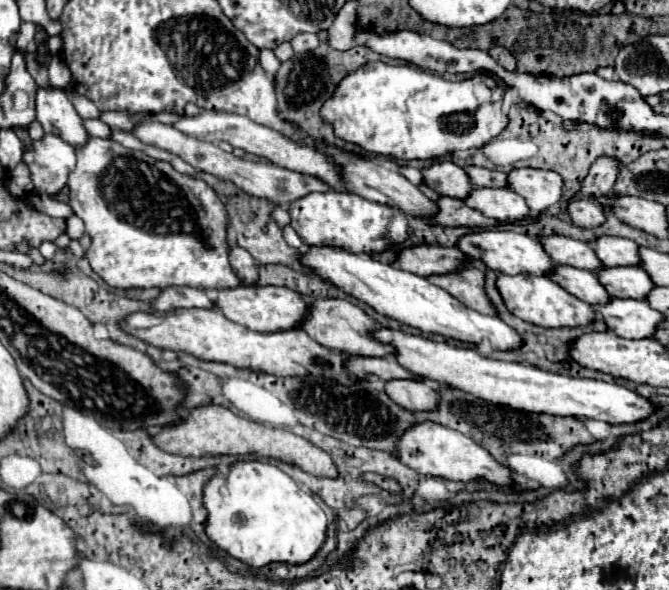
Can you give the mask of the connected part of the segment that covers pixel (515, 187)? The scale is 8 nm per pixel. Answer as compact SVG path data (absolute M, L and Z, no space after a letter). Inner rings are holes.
M515 168L509 172L509 186L513 192L521 194L531 210L531 216L541 214L551 204L557 204L563 190L563 180L557 172L535 170L535 168Z

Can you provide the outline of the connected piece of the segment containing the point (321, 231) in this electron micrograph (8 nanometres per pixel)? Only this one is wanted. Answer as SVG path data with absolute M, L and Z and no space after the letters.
M325 192L307 194L295 200L289 208L291 226L309 246L331 244L341 246L347 252L381 252L391 244L401 244L407 238L407 216L397 208L369 202L351 192Z

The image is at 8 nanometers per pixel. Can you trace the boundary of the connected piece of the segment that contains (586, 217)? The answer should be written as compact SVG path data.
M581 198L567 204L567 214L575 226L593 228L605 222L603 206L597 204L593 198Z

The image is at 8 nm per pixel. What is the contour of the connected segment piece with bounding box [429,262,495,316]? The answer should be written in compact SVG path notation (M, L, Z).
M465 262L457 274L435 274L429 276L429 282L443 288L451 296L455 296L461 304L469 306L471 310L477 310L481 314L495 314L493 306L489 304L485 290L483 290L483 270L473 266L471 262Z

